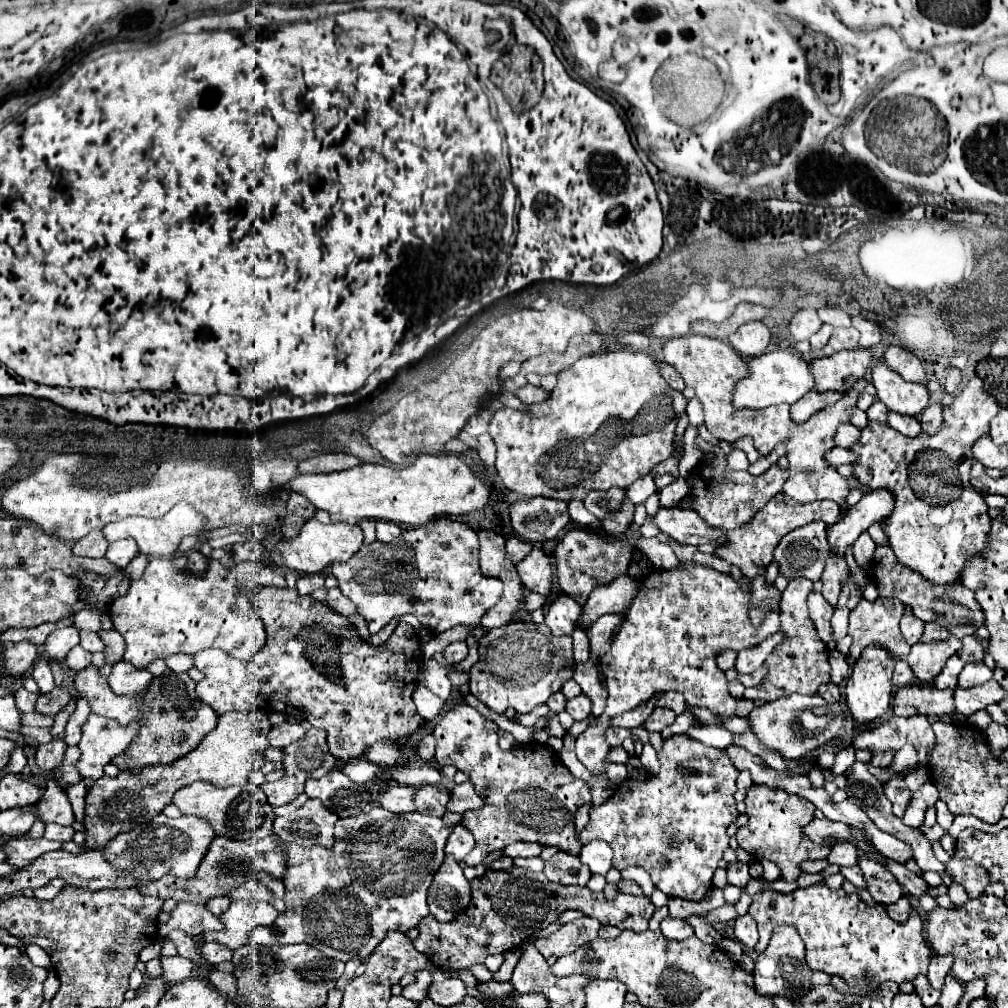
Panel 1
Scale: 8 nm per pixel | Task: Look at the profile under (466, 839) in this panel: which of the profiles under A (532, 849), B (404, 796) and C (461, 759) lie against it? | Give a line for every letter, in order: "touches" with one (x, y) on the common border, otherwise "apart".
A: apart
B: apart
C: touches (471, 834)

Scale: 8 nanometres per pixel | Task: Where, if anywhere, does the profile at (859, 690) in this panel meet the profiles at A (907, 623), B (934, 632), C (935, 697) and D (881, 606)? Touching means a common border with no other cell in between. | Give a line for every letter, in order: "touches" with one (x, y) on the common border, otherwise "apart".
A: apart
B: apart
C: touches (890, 700)
D: touches (879, 646)

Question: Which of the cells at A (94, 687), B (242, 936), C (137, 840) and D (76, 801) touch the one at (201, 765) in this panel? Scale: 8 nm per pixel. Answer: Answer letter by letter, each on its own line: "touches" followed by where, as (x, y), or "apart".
A: touches (176, 758)
B: apart
C: touches (131, 828)
D: touches (85, 806)

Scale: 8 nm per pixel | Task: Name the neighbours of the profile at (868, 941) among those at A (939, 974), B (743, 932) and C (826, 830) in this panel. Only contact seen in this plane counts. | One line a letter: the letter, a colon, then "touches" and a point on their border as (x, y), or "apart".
A: touches (929, 963)
B: touches (756, 929)
C: apart

